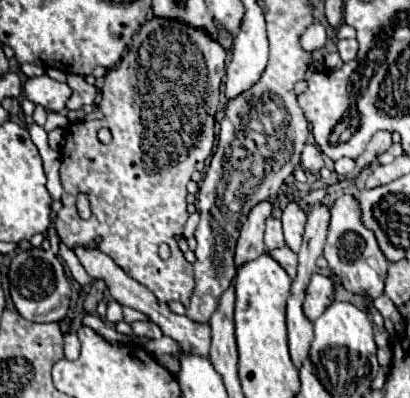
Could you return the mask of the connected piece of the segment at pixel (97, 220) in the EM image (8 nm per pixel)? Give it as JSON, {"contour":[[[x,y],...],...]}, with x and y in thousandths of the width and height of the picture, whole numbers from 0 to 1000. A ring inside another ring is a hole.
{"contour":[[[366,43],[346,73],[327,88],[322,98],[322,113],[312,118],[312,133],[298,143],[298,153],[263,178],[259,188],[259,209],[249,219],[249,254],[244,254],[244,274],[254,284],[249,299],[234,299],[234,304],[190,304],[190,309],[171,309],[161,319],[161,364],[156,364],[156,379],[151,379],[151,415],[146,415],[146,455],[151,455],[151,520],[141,530],[141,550],[132,555],[137,565],[137,580],[146,590],[146,601],[171,621],[180,626],[185,616],[205,616],[205,621],[234,621],[244,626],[249,636],[268,641],[283,666],[293,676],[302,676],[322,701],[332,701],[341,716],[361,721],[385,756],[395,761],[415,761],[415,756],[439,756],[449,771],[463,761],[463,741],[473,731],[473,671],[468,661],[459,661],[429,611],[429,590],[449,580],[449,560],[459,550],[459,530],[454,530],[454,465],[473,435],[473,420],[483,410],[483,389],[502,384],[502,394],[512,394],[517,384],[517,369],[522,369],[522,289],[527,289],[527,274],[532,274],[532,239],[537,239],[537,209],[541,209],[541,193],[551,183],[546,173],[546,153],[551,153],[551,128],[546,118],[522,103],[517,93],[502,93],[502,83],[493,83],[493,73],[463,73],[463,63],[444,63],[439,53],[405,53],[400,43]],[[244,319],[263,319],[273,329],[273,359],[268,364],[249,364],[239,349],[234,349],[234,334]],[[205,485],[215,490],[215,505],[220,505],[220,530],[224,530],[224,545],[220,550],[200,550],[185,530],[185,495]],[[395,611],[410,611],[415,616],[415,646],[410,651],[390,651],[385,641],[385,621]]]}

